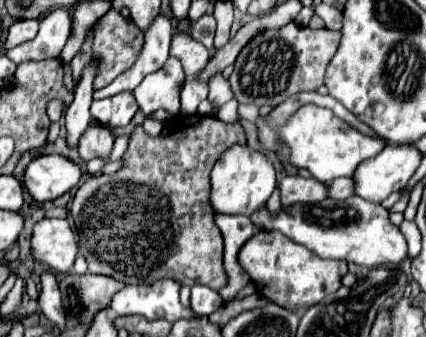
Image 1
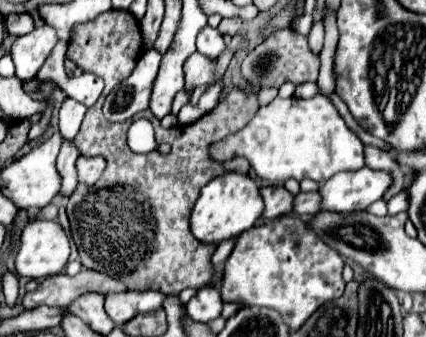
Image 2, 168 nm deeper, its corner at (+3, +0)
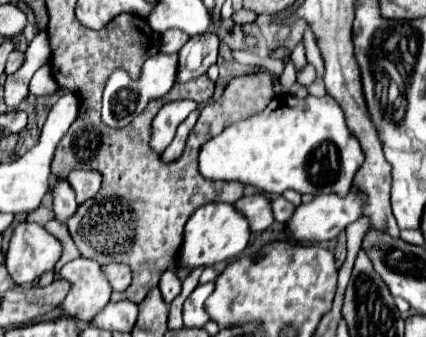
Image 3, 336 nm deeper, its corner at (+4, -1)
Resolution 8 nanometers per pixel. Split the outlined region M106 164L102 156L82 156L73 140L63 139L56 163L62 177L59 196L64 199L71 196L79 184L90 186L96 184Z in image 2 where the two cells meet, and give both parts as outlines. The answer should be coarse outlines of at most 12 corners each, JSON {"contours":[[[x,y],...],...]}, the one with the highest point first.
{"contours":[[[64,140],[57,157],[62,177],[59,196],[71,196],[79,185],[76,161],[80,151]],[[80,155],[76,161],[79,183],[90,186],[101,178],[102,156]]]}

